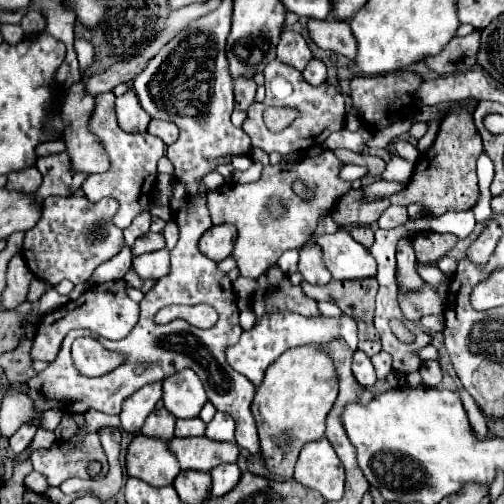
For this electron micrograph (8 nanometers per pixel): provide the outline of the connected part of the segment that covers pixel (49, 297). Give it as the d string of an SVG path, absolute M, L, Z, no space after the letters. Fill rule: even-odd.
M49 289L49 291L45 291L45 293L41 295L41 299L39 299L39 311L41 311L41 315L45 315L45 313L49 313L49 311L53 311L53 309L59 309L59 307L65 305L65 303L67 303L67 297L59 295L55 289Z

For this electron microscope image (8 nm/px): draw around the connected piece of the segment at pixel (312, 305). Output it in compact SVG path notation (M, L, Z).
M271 267L267 273L263 273L257 279L257 293L251 297L251 309L255 311L257 317L261 317L265 311L275 311L275 309L287 309L295 311L301 315L313 315L319 313L317 303L309 299L301 287L293 287L289 277L277 269Z

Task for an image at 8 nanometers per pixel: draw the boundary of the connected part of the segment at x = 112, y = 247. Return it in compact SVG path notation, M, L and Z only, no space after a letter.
M71 195L71 197L47 197L43 201L43 215L41 215L39 223L33 229L27 231L25 241L23 241L23 249L21 249L21 255L23 255L29 271L37 279L43 279L43 281L47 281L51 285L57 285L63 279L69 279L75 285L85 283L101 263L113 259L125 247L123 231L113 225L113 215L117 211L111 211L111 207L107 207L107 205L109 203L105 199L101 199L99 203L91 203L81 195L79 197L77 195Z

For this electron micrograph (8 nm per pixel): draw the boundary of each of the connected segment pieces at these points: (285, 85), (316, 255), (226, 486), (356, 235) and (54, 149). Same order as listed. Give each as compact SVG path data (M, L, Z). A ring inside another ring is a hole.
M277 59L271 61L265 67L263 75L265 75L267 95L265 95L263 103L255 103L255 105L259 105L259 107L293 107L293 109L299 111L299 117L287 129L283 129L281 133L271 133L263 123L263 111L265 109L249 107L247 109L247 119L245 119L241 129L251 137L253 147L259 147L269 155L271 153L287 155L287 153L297 151L297 149L319 147L319 145L325 143L325 139L333 131L339 131L339 129L345 127L345 99L343 99L343 95L339 93L337 87L333 87L329 83L313 87L303 79L303 75L297 69L285 65Z
M303 245L299 251L299 271L307 283L327 285L331 281L331 273L325 269L321 249L313 245Z
M229 463L229 465L217 465L217 469L213 469L211 475L213 475L213 487L209 497L221 497L239 483L241 471L235 463Z
M361 225L361 227L353 227L351 229L351 237L355 239L355 241L359 241L363 247L371 247L371 243L373 243L373 231L369 229L369 227L365 227L365 225Z
M57 139L57 141L47 141L47 143L41 143L41 145L37 147L37 157L61 153L61 151L65 151L65 143L63 143L61 139Z

